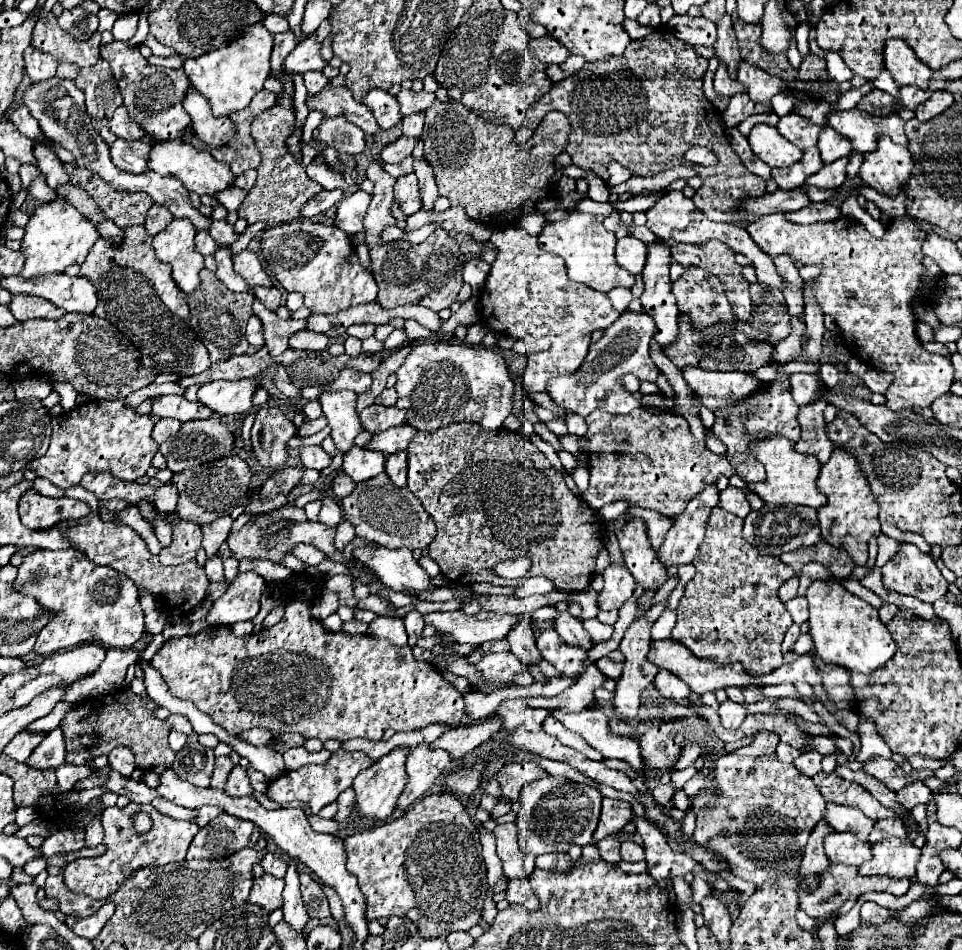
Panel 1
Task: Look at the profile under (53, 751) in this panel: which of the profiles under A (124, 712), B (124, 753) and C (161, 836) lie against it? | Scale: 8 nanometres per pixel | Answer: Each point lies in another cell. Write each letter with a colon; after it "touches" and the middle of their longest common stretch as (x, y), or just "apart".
A: touches (63, 742)
B: apart
C: apart

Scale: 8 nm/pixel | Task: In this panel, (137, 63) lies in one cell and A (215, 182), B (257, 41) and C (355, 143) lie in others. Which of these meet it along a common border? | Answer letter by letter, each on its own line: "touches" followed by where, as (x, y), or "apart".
A: touches (165, 141)
B: touches (187, 76)
C: apart

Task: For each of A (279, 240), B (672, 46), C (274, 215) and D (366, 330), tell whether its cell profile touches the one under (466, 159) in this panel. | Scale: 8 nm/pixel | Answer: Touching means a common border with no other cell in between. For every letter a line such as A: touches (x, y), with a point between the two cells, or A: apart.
A: apart
B: touches (539, 123)
C: apart
D: apart

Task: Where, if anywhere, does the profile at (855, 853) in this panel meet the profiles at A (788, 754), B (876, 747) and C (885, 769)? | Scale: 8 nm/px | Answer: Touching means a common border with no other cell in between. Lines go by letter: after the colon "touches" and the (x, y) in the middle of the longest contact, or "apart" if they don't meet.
A: apart
B: apart
C: apart

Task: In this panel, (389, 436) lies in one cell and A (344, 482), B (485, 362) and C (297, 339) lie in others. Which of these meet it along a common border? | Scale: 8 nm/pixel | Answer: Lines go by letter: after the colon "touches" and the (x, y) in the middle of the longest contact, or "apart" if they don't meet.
A: apart
B: touches (411, 426)
C: apart

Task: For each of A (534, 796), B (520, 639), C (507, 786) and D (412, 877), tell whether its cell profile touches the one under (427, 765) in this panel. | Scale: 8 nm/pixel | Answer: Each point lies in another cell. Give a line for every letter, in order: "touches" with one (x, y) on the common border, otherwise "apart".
A: apart
B: apart
C: apart
D: touches (415, 803)

